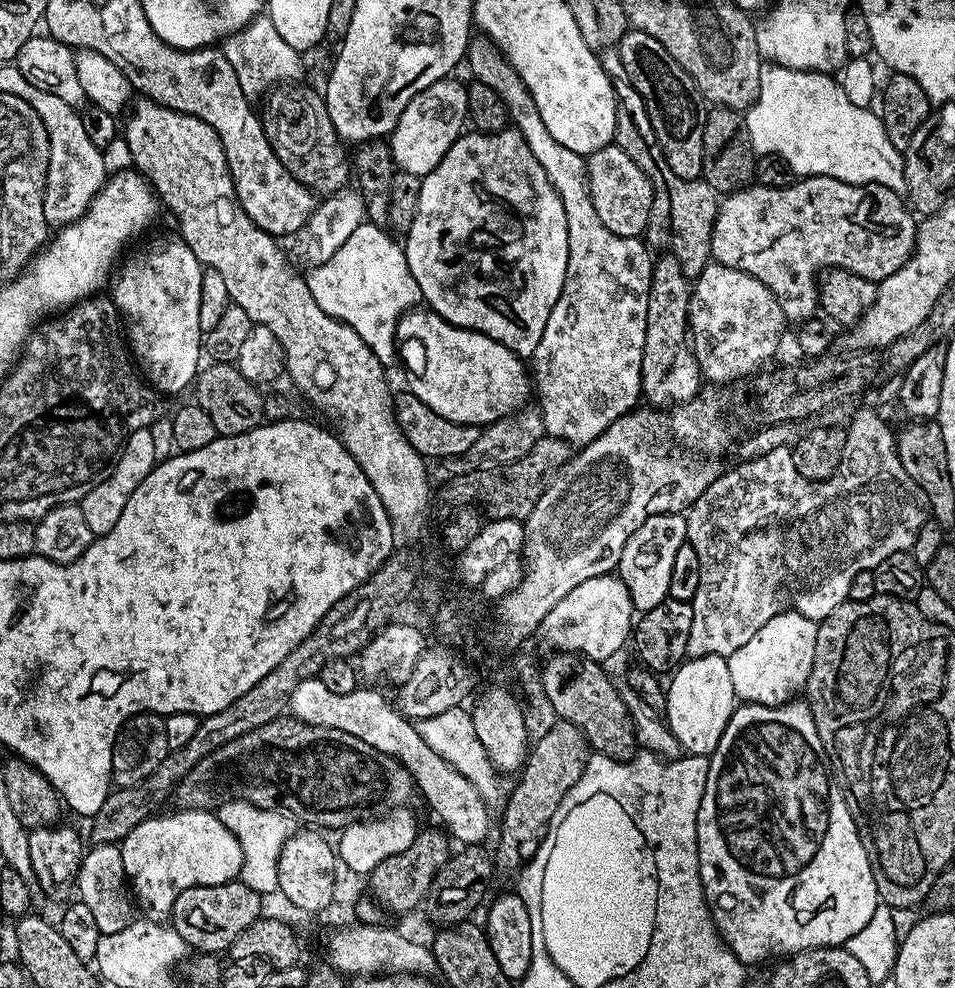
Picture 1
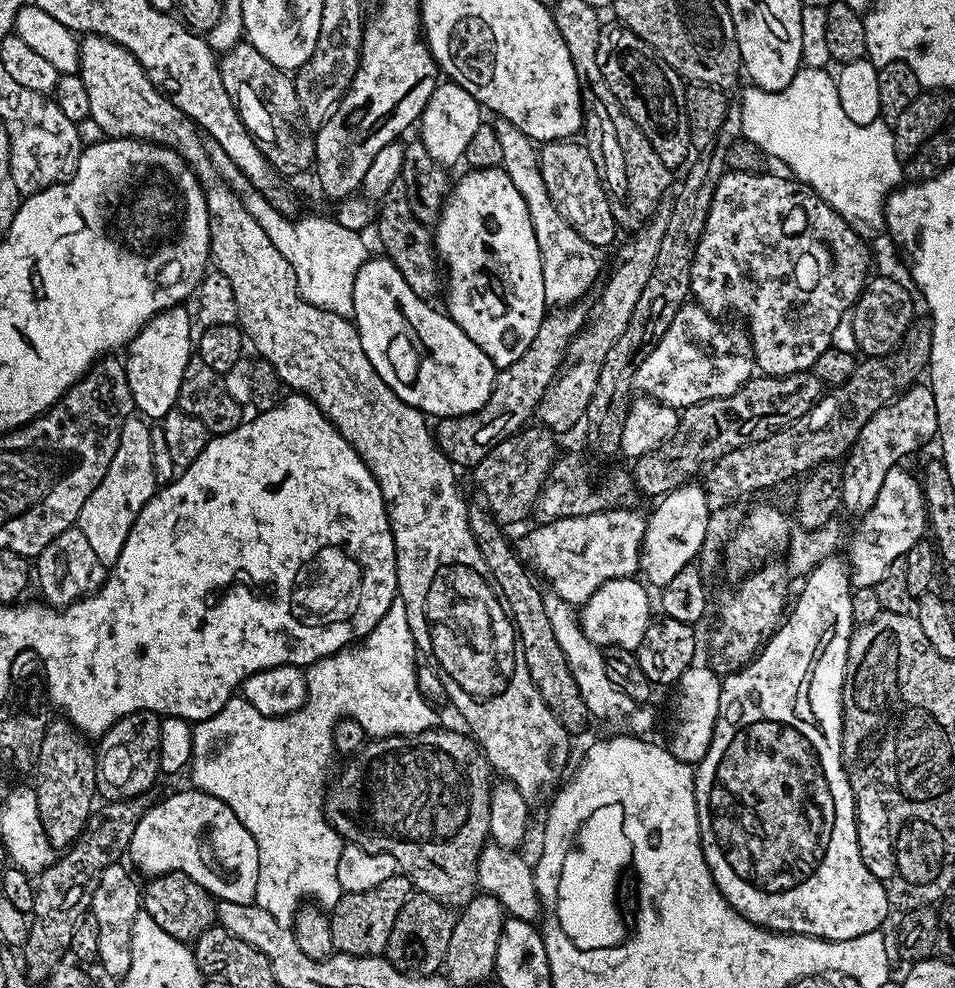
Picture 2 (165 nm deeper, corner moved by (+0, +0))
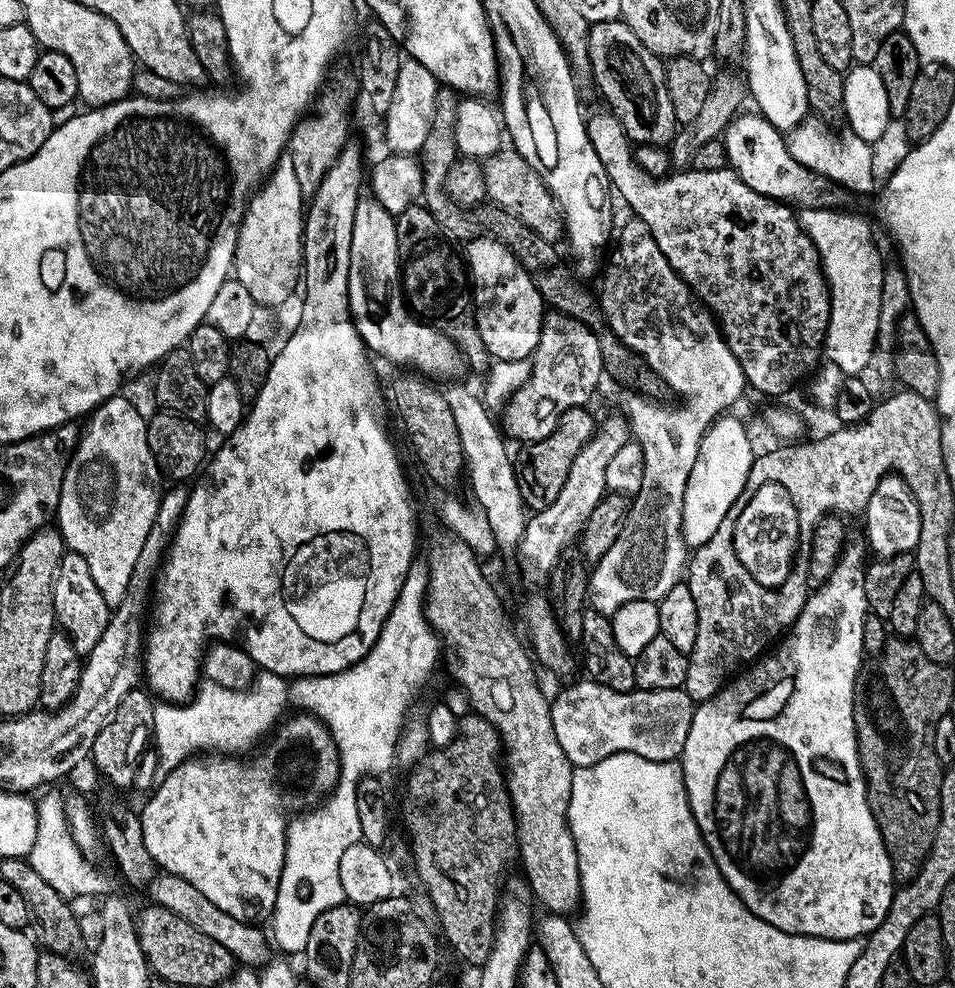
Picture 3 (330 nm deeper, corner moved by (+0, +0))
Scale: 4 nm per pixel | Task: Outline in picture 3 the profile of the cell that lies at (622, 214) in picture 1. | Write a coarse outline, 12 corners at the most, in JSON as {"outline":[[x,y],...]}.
{"outline":[[511,146],[483,161],[487,199],[553,242],[556,201]]}

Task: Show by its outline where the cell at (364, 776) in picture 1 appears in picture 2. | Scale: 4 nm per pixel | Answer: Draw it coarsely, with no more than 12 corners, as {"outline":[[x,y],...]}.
{"outline":[[467,731],[372,738],[324,815],[456,910],[493,777]]}

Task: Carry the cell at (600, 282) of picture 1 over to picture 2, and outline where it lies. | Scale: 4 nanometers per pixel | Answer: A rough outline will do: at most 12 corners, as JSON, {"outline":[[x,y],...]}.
{"outline":[[497,119],[504,173],[542,254],[544,303],[575,305],[601,253],[554,206],[538,148]]}

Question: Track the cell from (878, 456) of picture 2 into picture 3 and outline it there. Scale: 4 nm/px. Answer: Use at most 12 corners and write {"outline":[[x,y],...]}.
{"outline":[[863,539],[695,705],[690,810],[762,922],[855,940],[892,863],[860,770]]}

